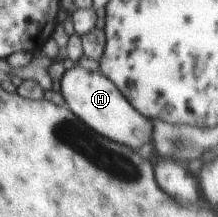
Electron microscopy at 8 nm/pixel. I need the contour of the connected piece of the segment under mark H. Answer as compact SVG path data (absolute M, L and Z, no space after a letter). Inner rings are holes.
M69 64L60 79L59 91L69 108L100 135L132 149L140 149L154 141L154 123L124 97L122 90L107 74Z

